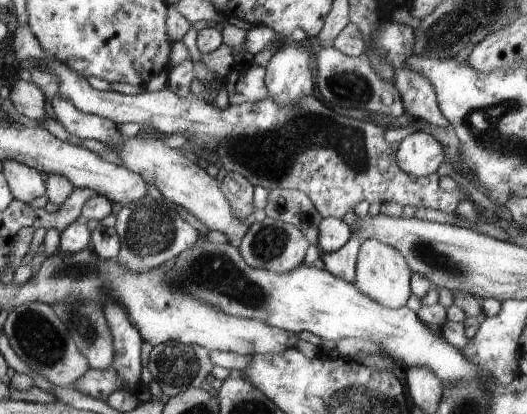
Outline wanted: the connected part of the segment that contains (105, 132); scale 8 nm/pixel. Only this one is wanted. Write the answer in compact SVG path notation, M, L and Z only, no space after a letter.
M55 94L51 98L54 120L57 120L69 134L75 134L81 139L95 139L103 144L117 146L121 142L121 132L117 123L80 111L67 98Z

